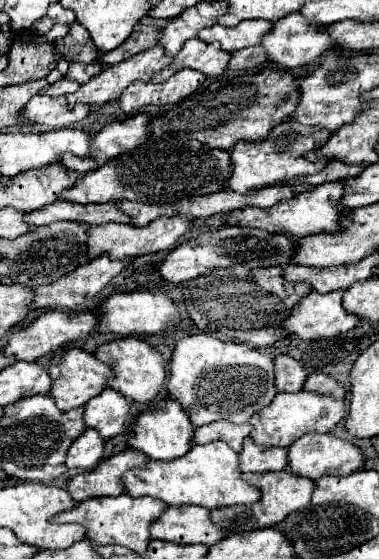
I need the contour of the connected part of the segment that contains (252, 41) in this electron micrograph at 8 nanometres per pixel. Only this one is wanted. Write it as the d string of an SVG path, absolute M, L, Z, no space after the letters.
M241 21L241 25L235 27L223 27L213 25L209 29L203 29L199 33L201 41L217 41L221 43L221 49L233 53L251 45L259 45L261 39L273 29L273 23L269 21Z

